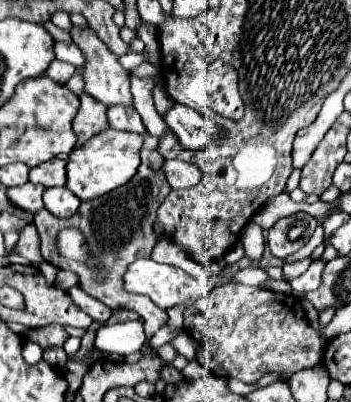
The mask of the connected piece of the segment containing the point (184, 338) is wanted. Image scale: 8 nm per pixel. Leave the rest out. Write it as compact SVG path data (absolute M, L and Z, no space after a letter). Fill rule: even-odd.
M178 331L178 335L172 337L170 345L178 351L178 355L186 357L188 361L196 359L196 353L200 351L200 343L196 343L196 339L192 339L186 331Z

